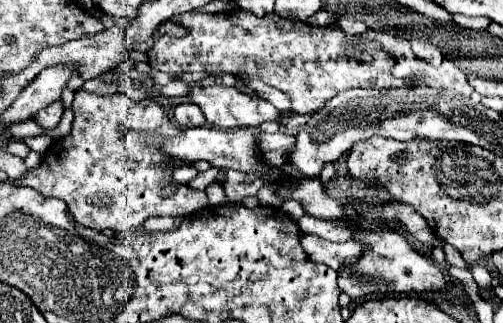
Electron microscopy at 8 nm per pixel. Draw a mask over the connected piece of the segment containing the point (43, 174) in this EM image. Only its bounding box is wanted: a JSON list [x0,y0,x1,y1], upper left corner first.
[18,91,208,231]

